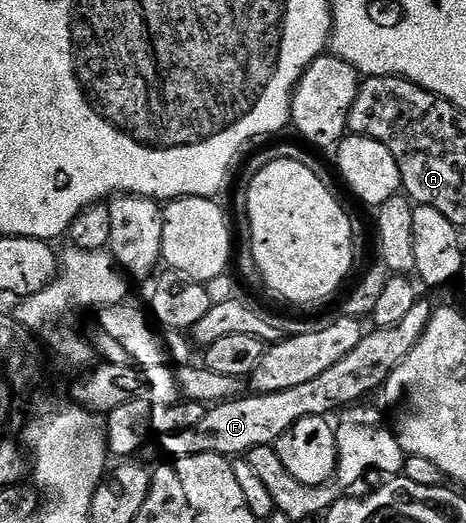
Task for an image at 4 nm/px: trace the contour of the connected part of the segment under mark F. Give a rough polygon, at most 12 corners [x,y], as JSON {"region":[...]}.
{"region":[[434,305],[373,328],[318,379],[209,407],[161,432],[168,459],[232,459],[275,446],[298,419],[328,417],[383,387]]}

